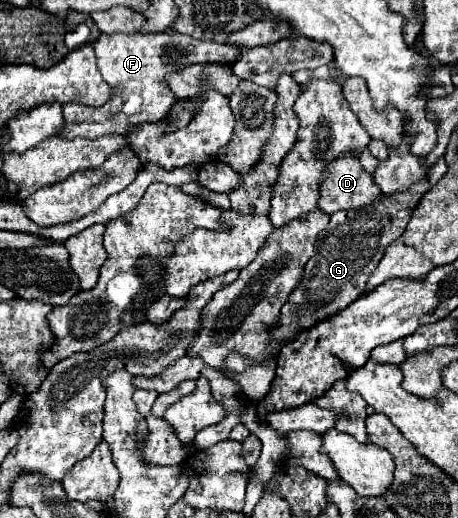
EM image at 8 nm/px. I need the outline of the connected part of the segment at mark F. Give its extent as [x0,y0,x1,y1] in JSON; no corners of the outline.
[62,33,240,139]

